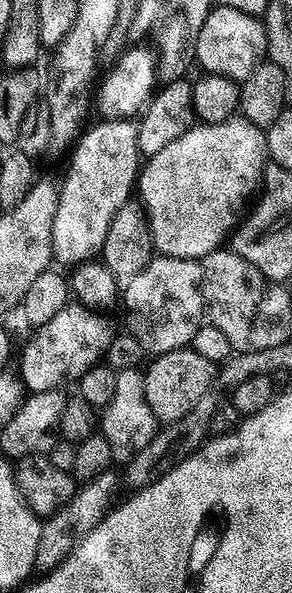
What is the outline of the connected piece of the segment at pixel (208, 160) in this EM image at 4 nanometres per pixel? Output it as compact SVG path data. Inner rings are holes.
M240 114L214 124L194 123L187 134L175 138L175 142L159 150L159 154L148 157L139 169L135 192L138 197L141 195L139 200L149 223L154 249L162 256L181 260L199 260L220 249L237 227L247 201L254 195L266 162L265 132Z

